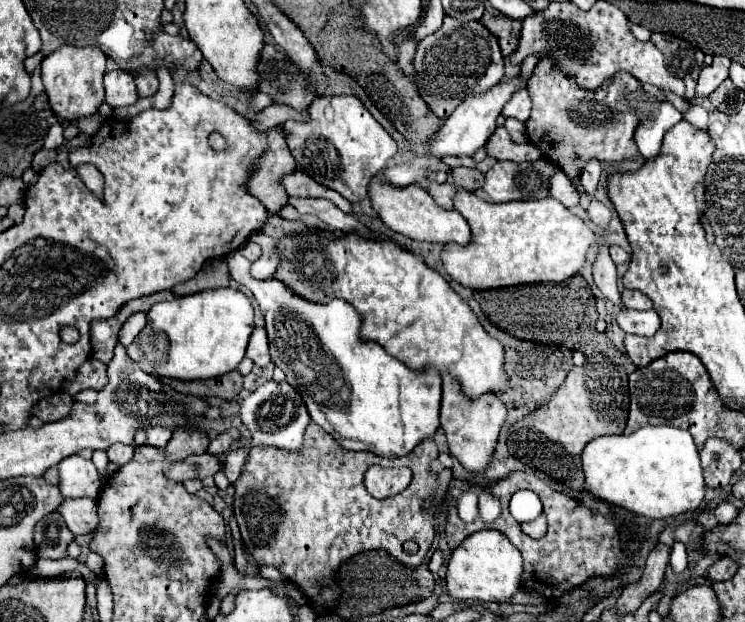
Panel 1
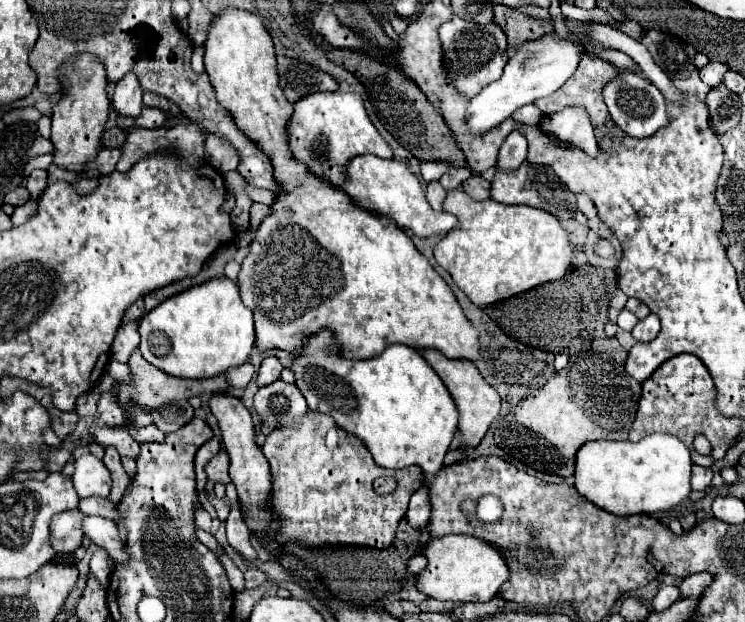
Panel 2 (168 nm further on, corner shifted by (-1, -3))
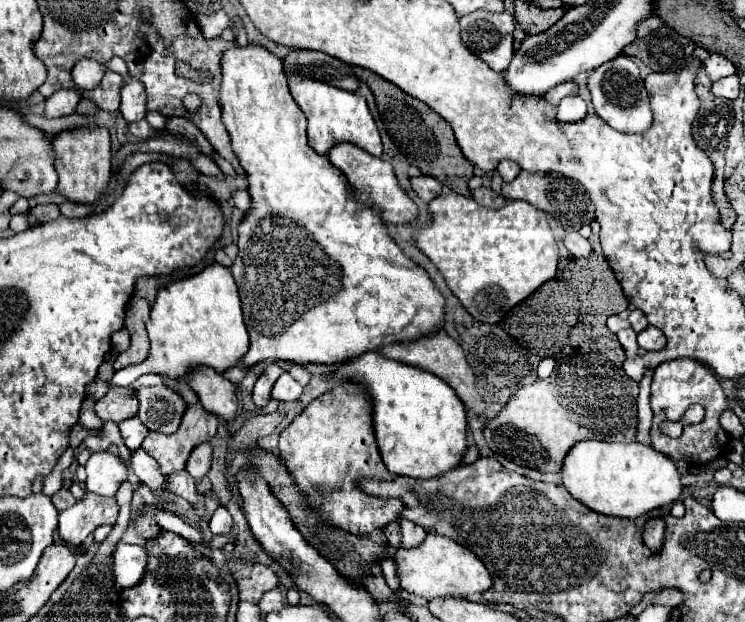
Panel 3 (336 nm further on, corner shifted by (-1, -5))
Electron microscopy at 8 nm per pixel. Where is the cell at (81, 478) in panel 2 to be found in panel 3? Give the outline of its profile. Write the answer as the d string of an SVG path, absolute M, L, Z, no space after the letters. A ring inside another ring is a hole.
M109 452L91 454L87 462L87 492L101 496L115 496L119 486L127 480L127 464Z

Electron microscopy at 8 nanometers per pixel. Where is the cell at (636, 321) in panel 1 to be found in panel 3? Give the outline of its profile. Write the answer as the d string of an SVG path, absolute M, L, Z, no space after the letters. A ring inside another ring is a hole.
M647 326L643 332L639 332L637 340L643 350L663 350L667 344L665 334L661 330L657 330L655 326Z

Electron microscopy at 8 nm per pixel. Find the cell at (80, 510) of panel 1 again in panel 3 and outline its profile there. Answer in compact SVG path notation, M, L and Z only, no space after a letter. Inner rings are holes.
M119 542L115 548L115 586L117 590L133 588L143 580L147 570L147 550Z

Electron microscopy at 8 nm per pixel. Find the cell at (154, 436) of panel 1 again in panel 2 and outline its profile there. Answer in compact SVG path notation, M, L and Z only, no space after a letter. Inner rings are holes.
M143 426L143 428L131 428L131 436L143 444L143 442L163 442L165 440L165 434L157 428L157 426Z

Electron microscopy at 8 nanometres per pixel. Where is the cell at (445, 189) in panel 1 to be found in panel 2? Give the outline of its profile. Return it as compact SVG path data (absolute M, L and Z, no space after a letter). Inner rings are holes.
M429 182L429 186L427 186L427 200L433 206L433 210L441 210L445 194L447 192L445 192L445 188L439 182Z

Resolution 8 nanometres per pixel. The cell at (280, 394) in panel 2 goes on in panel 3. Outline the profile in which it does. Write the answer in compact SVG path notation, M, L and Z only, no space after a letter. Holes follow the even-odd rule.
M283 372L273 386L273 398L281 402L295 402L299 400L301 394L303 394L303 386L297 380L293 380L289 372Z

